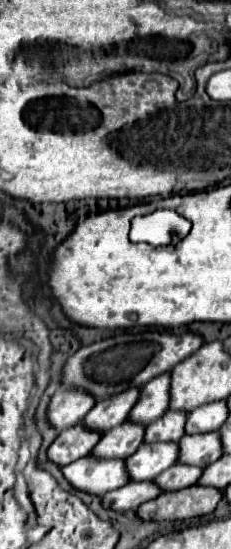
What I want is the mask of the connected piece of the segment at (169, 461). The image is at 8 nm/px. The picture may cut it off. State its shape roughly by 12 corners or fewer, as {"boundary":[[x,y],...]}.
{"boundary":[[141,444],[125,460],[129,482],[153,480],[179,446]]}

